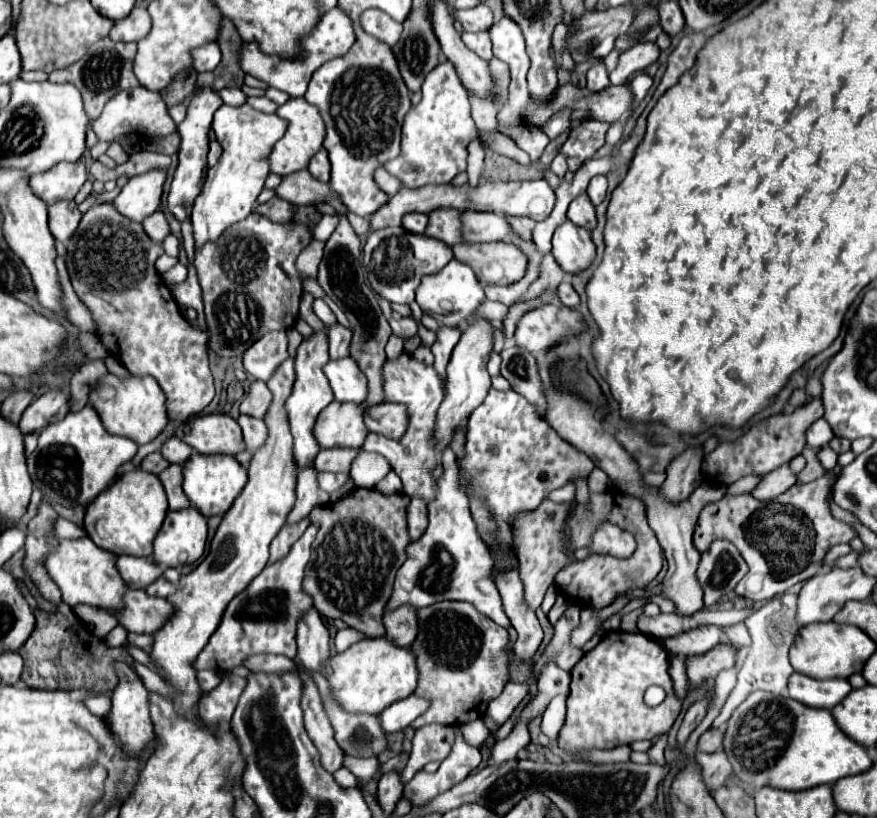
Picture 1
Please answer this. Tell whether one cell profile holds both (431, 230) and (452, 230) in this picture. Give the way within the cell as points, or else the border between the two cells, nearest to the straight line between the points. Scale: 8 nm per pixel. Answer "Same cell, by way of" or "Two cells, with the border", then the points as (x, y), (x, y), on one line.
Same cell, by way of (444, 235)

